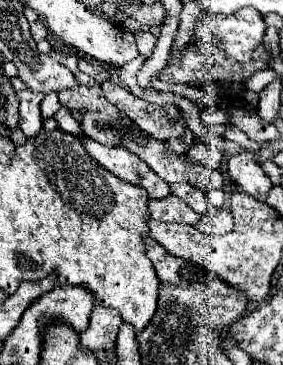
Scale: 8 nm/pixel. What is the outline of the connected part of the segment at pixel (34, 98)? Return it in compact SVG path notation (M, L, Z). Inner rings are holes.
M24 90L24 92L18 92L18 98L20 98L20 122L22 122L20 128L26 134L26 138L36 136L42 126L40 102L42 102L44 94Z

